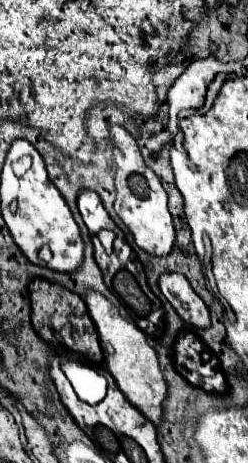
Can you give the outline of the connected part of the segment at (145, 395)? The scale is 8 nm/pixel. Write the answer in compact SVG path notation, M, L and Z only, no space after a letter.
M85 290L85 304L91 314L91 320L97 326L99 342L103 350L103 362L111 376L115 378L117 386L125 394L125 398L145 414L147 420L153 424L161 422L161 404L165 400L165 380L159 370L157 352L147 344L147 336L143 330L137 328L135 322L123 320L119 310L111 300L107 300L103 294L97 294L97 290Z

